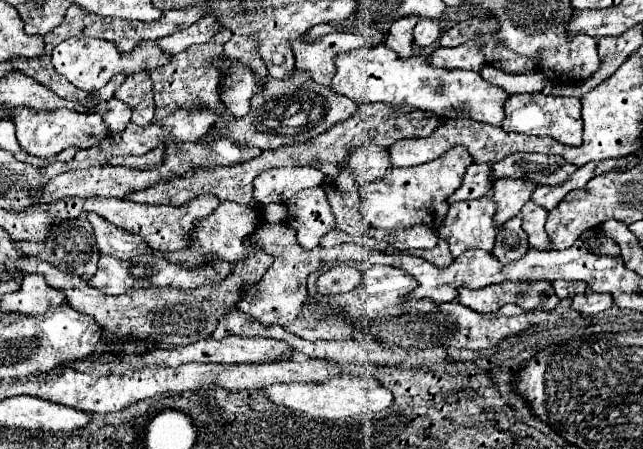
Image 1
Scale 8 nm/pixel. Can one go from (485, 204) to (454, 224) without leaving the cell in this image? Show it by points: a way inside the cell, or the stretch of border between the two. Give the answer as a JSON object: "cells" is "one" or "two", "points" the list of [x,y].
{"cells":"one","points":[[472,221]]}

